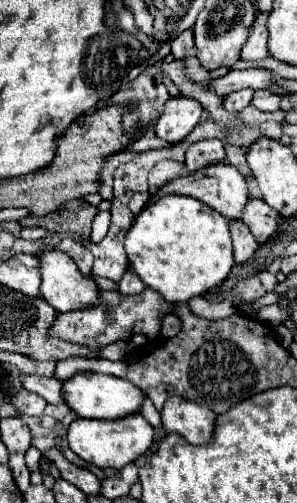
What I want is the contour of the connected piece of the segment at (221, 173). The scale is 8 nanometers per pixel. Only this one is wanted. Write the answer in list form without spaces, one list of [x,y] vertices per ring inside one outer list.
[[[209,165],[209,169],[199,169],[197,173],[189,173],[185,177],[173,179],[169,185],[163,185],[153,197],[151,201],[157,201],[163,195],[187,195],[187,197],[195,197],[199,201],[203,201],[205,205],[217,209],[221,215],[225,215],[229,221],[237,221],[243,215],[243,209],[249,201],[249,189],[247,189],[247,181],[245,177],[233,167],[233,165]]]

